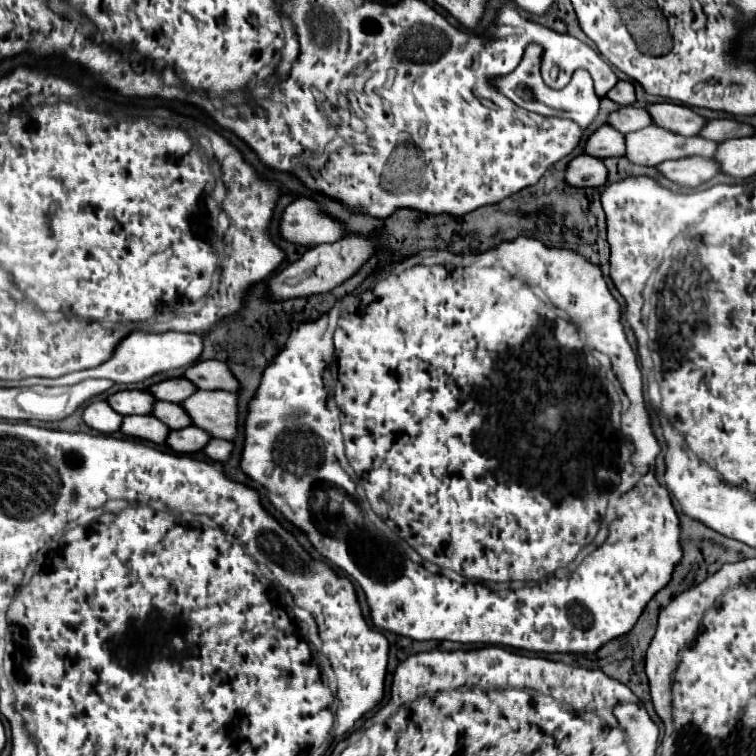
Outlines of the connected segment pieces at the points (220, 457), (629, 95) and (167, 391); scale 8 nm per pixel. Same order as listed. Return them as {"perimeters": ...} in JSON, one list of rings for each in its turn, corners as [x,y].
{"perimeters":[[[[211,439],[209,445],[203,449],[213,461],[227,461],[233,453],[233,441],[223,441],[223,439]]],[[[617,81],[617,85],[607,93],[619,105],[633,105],[635,103],[635,87],[631,81]]],[[[179,377],[179,379],[167,379],[163,383],[157,383],[149,391],[155,393],[155,397],[159,397],[159,401],[183,403],[187,397],[191,397],[197,391],[197,387],[191,381],[187,381],[185,377]]]]}

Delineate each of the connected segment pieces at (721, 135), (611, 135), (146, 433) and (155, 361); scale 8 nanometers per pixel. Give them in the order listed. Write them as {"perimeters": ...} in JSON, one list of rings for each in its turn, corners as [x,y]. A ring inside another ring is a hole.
{"perimeters":[[[[715,119],[715,121],[709,121],[699,135],[711,137],[713,141],[721,143],[721,141],[727,141],[733,137],[747,137],[753,133],[755,133],[755,129],[747,123],[739,123],[735,119]]],[[[603,125],[589,137],[585,153],[599,157],[599,159],[605,159],[611,155],[621,157],[625,155],[625,135],[613,129],[611,125]]],[[[129,415],[123,419],[121,431],[125,435],[139,437],[139,439],[161,445],[167,441],[167,435],[171,429],[163,421],[159,421],[155,415]]],[[[133,331],[119,343],[119,349],[103,365],[165,365],[165,371],[171,371],[179,367],[191,367],[195,361],[199,361],[201,353],[203,353],[201,335],[177,333],[177,331],[167,331],[167,333]]]]}

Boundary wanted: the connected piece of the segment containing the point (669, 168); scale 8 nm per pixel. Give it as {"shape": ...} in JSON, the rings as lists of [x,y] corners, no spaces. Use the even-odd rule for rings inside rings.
{"shape":[[[683,157],[675,161],[663,161],[657,169],[671,181],[683,187],[699,187],[709,181],[717,173],[721,173],[721,165],[713,157]]]}

